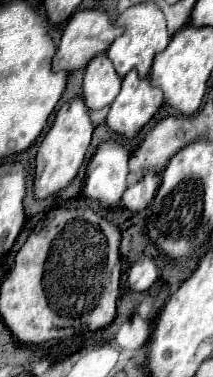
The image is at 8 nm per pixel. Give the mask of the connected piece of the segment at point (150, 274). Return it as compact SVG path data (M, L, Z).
M139 258L129 270L127 270L127 284L135 292L145 292L151 288L151 284L159 278L159 270L153 262L153 258Z

